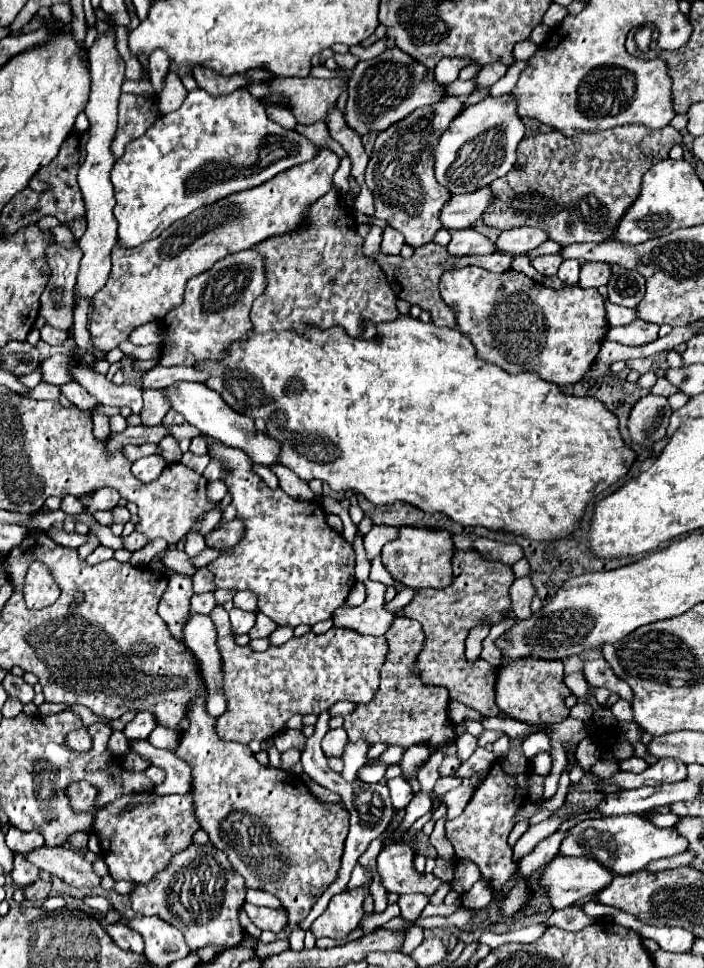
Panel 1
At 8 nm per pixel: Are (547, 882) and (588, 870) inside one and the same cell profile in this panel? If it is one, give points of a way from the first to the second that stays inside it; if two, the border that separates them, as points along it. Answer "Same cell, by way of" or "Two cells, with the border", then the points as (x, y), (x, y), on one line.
Same cell, by way of (575, 872)

